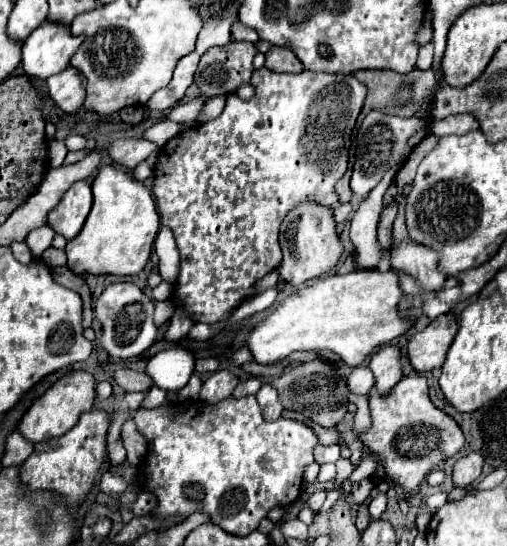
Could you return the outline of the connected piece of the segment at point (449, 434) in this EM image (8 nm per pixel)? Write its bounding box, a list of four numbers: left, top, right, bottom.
[359,375,465,493]

